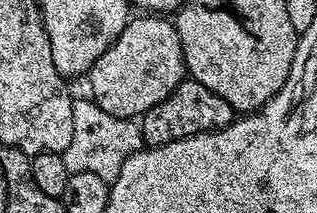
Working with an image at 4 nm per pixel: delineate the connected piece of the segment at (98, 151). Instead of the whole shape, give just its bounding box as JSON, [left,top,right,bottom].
[61,97,143,183]

